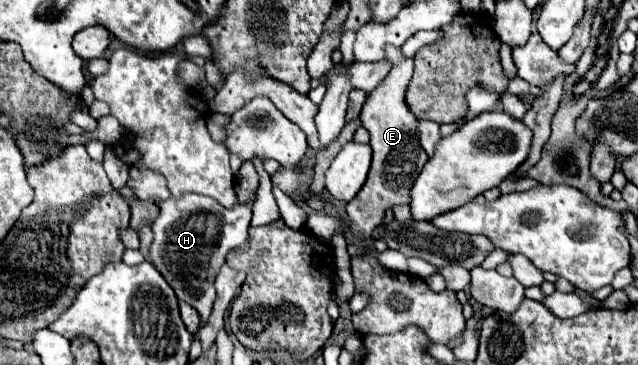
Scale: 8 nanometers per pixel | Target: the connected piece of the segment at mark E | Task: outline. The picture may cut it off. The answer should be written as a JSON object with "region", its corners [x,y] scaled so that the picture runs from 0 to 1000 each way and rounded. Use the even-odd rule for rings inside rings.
{"region":[[[607,123],[603,162],[613,173],[613,195],[575,260],[575,277],[566,304],[566,337],[569,348],[575,348],[582,370],[585,447],[569,518],[553,540],[550,556],[544,556],[547,633],[556,660],[582,655],[582,633],[600,600],[607,567],[641,551],[641,518],[672,436],[666,408],[657,392],[657,370],[654,370],[657,326],[644,310],[641,288],[635,288],[638,233],[647,205],[647,162],[632,156],[629,129],[619,129],[619,123]]]}

